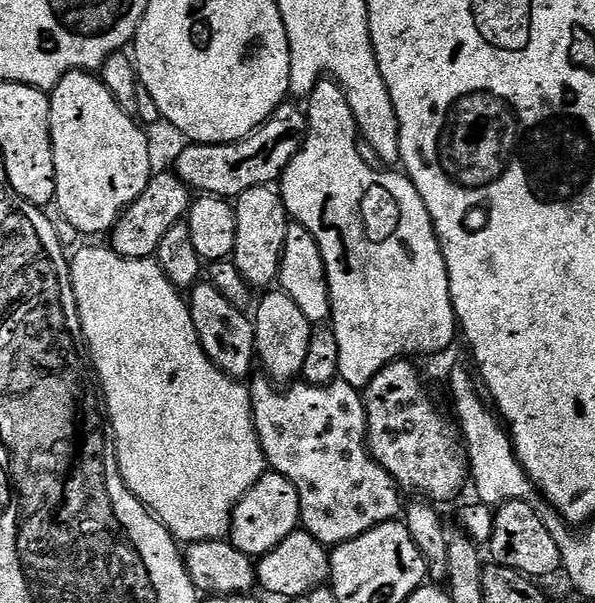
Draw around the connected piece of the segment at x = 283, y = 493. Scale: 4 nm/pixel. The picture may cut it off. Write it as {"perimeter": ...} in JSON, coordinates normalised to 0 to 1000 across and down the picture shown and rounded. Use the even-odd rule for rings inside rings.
{"perimeter":[[[449,783],[393,839],[383,896],[398,912],[432,929],[457,915],[457,909],[464,909],[474,896],[484,896],[484,889],[503,877],[506,864],[504,823],[491,796],[484,796],[476,786]]]}

